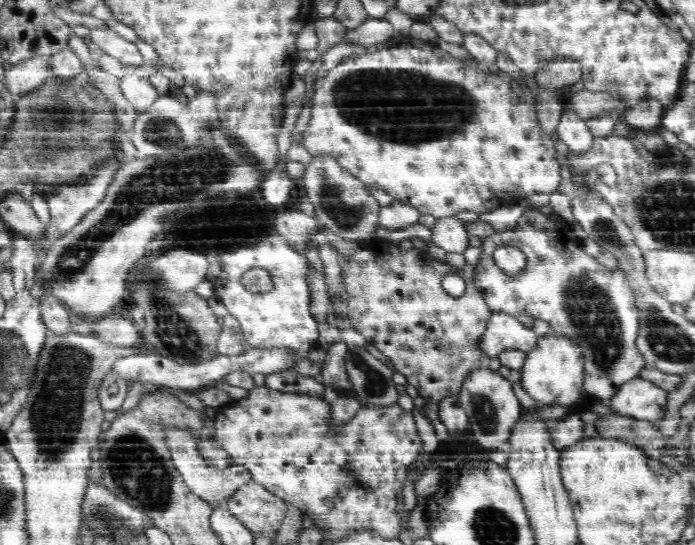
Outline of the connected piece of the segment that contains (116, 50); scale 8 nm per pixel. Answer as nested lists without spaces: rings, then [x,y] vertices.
[[[92,29],[90,38],[100,51],[117,58],[126,66],[140,66],[146,62],[133,42],[124,40],[112,29]]]

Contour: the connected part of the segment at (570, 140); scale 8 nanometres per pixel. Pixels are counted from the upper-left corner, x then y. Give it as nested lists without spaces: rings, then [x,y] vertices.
[[[566,108],[561,110],[556,136],[566,144],[569,151],[585,151],[591,145],[594,135],[586,121],[575,113],[575,109]]]

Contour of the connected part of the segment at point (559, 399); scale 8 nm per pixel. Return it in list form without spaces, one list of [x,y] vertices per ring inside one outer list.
[[[556,333],[540,336],[536,346],[527,354],[524,367],[521,369],[522,386],[532,398],[544,404],[572,404],[578,400],[578,394],[584,384],[584,364],[580,348],[577,348],[572,340]]]

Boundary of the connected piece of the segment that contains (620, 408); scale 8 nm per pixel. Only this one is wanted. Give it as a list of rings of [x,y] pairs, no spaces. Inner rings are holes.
[[[638,376],[618,388],[612,408],[618,415],[658,423],[667,411],[668,393],[658,385]]]

